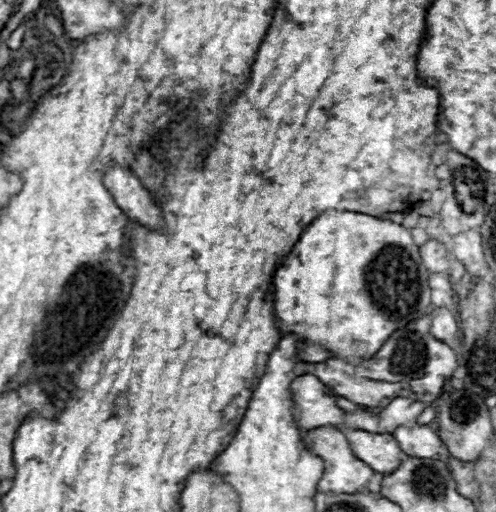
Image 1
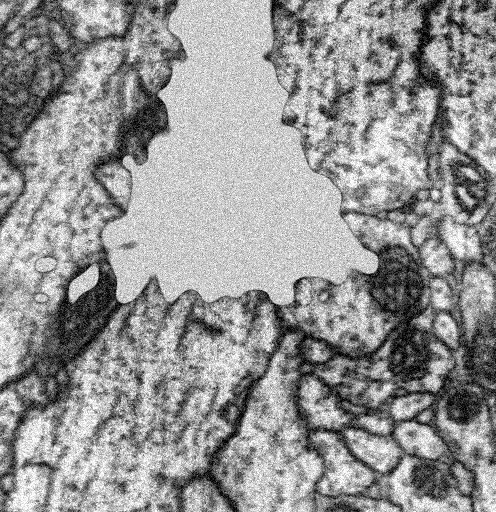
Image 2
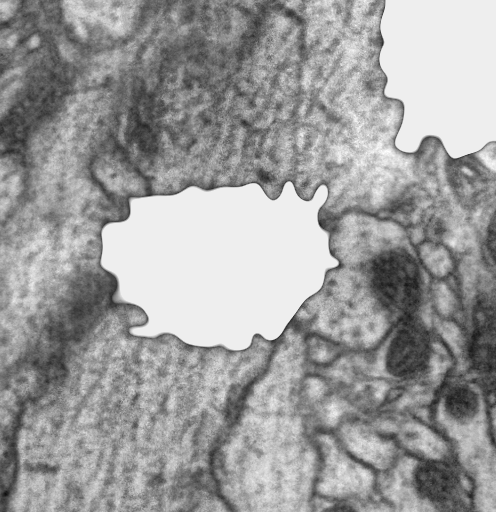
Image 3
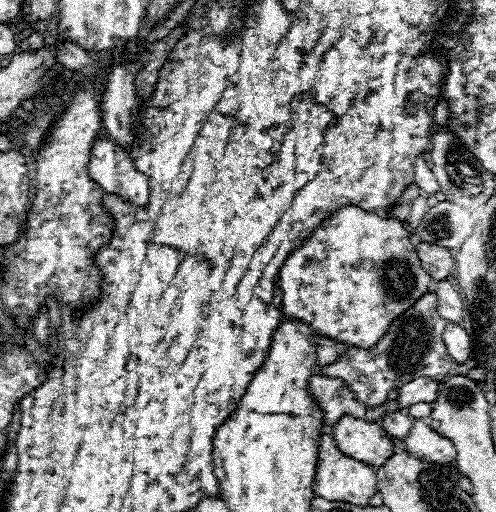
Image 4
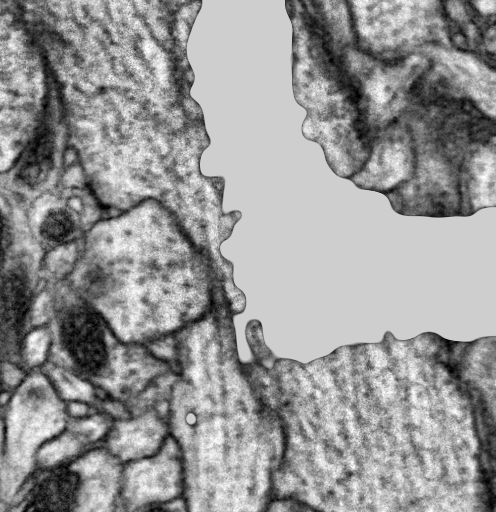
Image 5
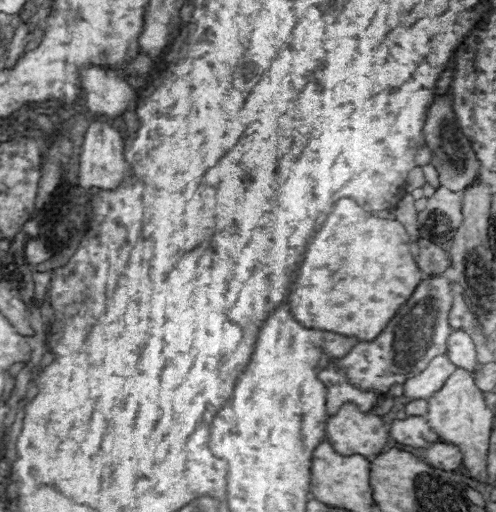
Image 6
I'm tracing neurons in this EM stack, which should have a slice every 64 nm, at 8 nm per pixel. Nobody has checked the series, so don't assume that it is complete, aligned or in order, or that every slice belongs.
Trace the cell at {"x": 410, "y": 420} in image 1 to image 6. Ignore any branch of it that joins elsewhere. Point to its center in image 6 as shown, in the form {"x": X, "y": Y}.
{"x": 421, "y": 388}

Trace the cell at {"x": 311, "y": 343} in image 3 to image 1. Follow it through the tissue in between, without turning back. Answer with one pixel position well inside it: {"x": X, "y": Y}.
{"x": 305, "y": 353}

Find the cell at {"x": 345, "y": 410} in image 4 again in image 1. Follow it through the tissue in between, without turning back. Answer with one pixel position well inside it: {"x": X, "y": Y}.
{"x": 313, "y": 406}

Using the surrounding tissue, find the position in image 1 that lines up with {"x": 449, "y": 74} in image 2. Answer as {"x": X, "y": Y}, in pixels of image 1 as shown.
{"x": 449, "y": 74}

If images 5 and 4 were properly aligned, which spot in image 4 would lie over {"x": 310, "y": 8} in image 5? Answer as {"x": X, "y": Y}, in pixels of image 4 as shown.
{"x": 185, "y": 8}

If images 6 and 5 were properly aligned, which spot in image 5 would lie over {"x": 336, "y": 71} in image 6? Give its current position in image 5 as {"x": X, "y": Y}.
{"x": 159, "y": 71}

